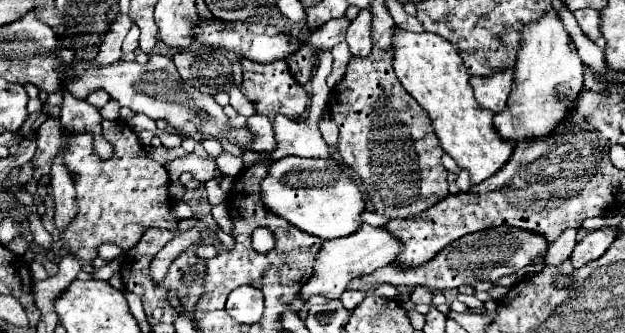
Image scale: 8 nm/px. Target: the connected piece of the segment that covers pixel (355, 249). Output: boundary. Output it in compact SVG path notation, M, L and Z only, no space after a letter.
M363 224L355 234L347 238L327 240L323 242L323 248L315 260L315 274L301 288L301 298L307 300L317 294L323 294L327 298L341 298L351 278L371 274L381 266L389 266L391 262L397 260L401 250L403 250L403 244L399 244L399 240L391 232L387 232L387 228L373 228L369 224Z

